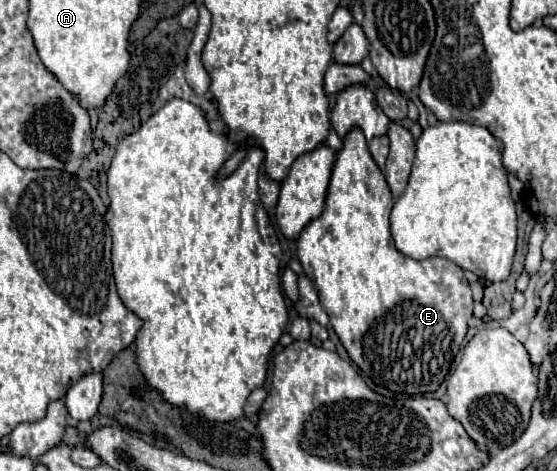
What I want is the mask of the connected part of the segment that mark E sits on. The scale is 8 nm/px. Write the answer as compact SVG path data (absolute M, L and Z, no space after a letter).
M350 129L342 139L342 149L336 155L324 211L298 235L296 255L350 359L366 375L370 375L374 383L394 393L424 395L438 389L460 347L460 339L466 335L466 321L472 317L472 291L464 271L450 259L428 257L418 261L402 255L396 249L388 221L392 205L394 201L390 187L368 151L362 129Z

